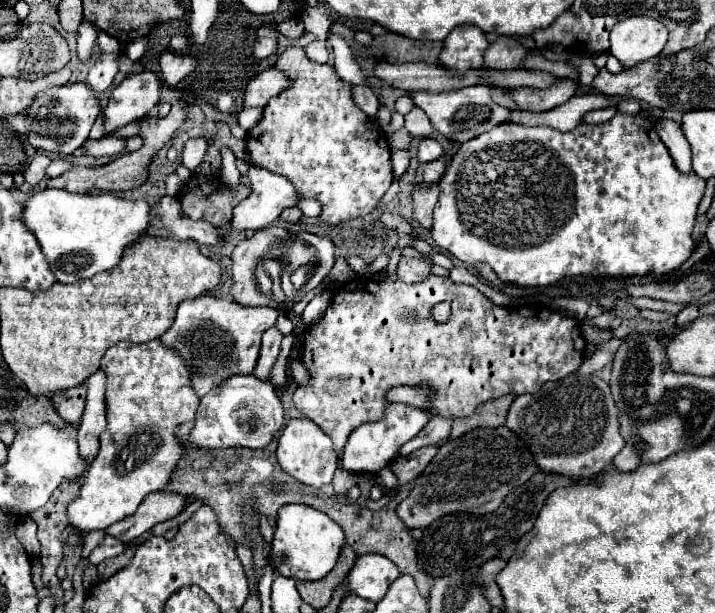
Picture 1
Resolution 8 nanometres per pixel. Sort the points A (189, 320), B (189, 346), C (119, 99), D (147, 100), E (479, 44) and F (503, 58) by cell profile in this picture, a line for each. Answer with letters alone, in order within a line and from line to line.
A B
C D
E
F

